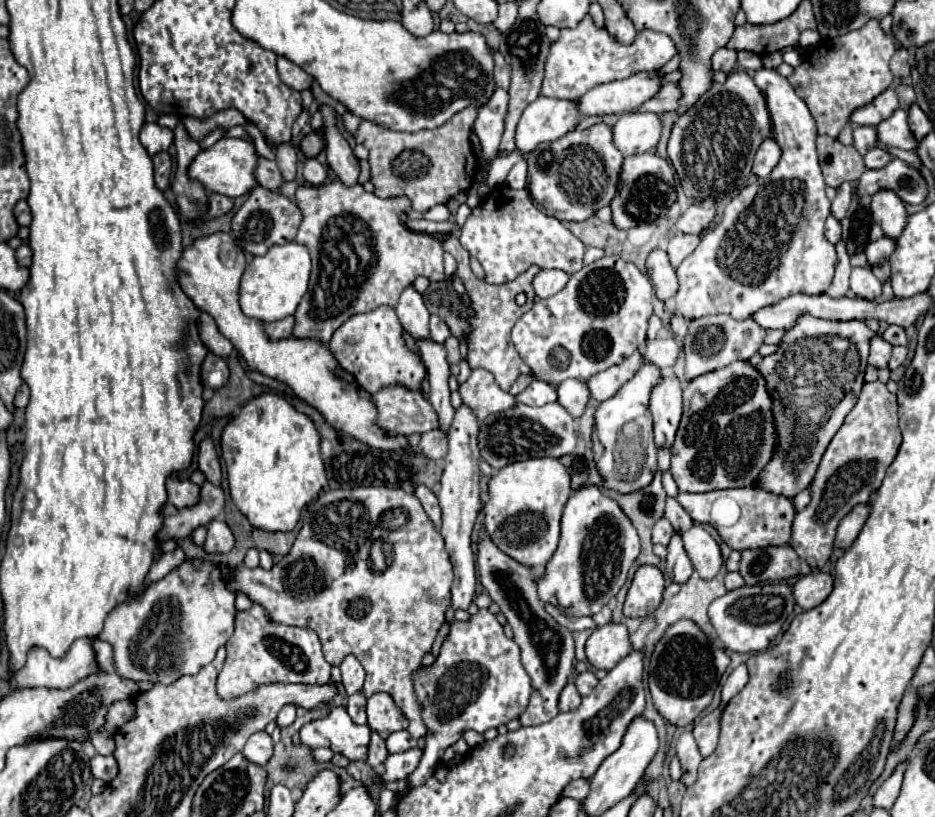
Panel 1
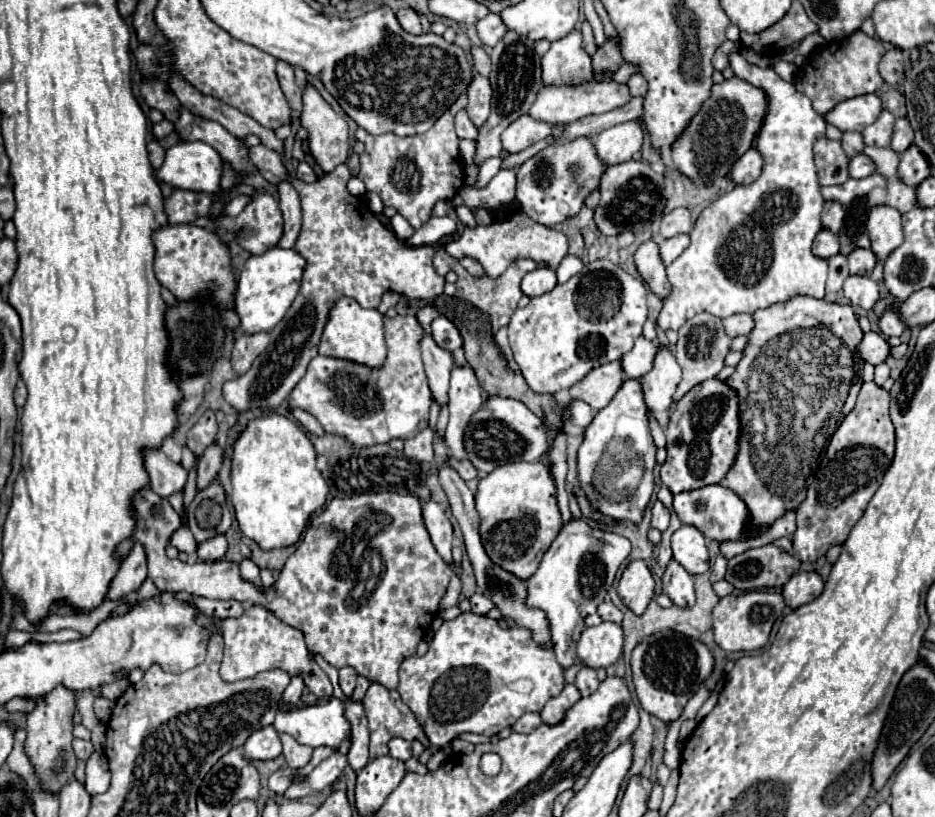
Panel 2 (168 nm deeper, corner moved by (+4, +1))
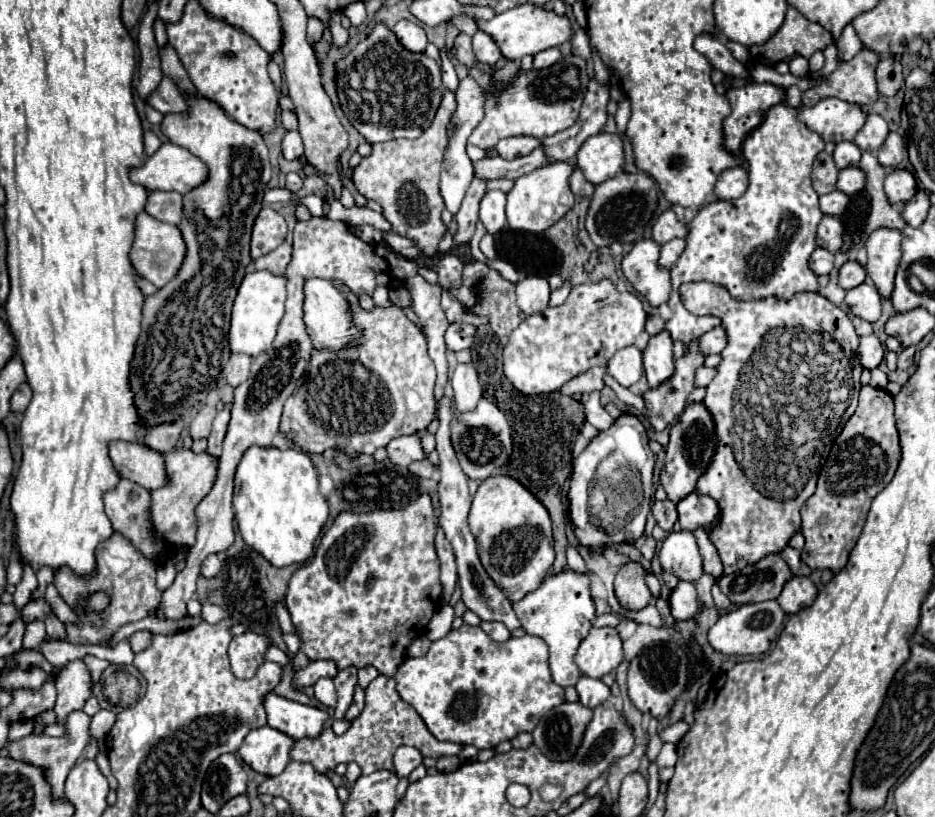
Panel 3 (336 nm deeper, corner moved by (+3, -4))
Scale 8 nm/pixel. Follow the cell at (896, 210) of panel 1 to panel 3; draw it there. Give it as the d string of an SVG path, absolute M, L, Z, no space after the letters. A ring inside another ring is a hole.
M879 228L865 242L867 248L867 274L875 282L879 294L891 300L895 272L901 260L901 232Z

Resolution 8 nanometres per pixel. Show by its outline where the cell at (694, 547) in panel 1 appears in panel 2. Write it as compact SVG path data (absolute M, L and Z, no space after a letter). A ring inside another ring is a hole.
M682 525L672 535L672 551L674 551L674 559L690 575L700 575L700 573L706 573L710 569L706 539L696 527Z

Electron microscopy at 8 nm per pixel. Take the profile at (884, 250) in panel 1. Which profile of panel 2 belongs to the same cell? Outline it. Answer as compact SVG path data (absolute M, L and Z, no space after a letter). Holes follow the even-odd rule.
M856 247L848 255L848 265L850 265L852 275L870 275L872 269L876 267L876 263L878 263L878 259L876 259L874 251L870 251L870 249Z

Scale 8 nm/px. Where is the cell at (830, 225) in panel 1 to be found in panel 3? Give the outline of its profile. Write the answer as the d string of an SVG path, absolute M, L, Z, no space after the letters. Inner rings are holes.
M817 248L811 258L809 258L809 268L817 274L817 276L823 276L823 274L829 274L831 268L833 268L833 254L825 248Z

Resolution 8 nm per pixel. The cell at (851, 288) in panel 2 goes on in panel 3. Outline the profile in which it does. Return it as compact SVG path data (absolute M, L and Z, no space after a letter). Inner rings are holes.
M859 284L857 288L851 288L845 296L845 304L853 316L859 316L867 322L877 322L881 316L881 296L871 284Z

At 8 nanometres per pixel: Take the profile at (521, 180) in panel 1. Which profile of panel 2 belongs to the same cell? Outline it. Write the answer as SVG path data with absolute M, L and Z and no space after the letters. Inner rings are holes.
M500 169L500 173L484 189L472 189L464 185L460 189L460 195L470 209L498 209L502 205L508 205L516 197L516 169Z

